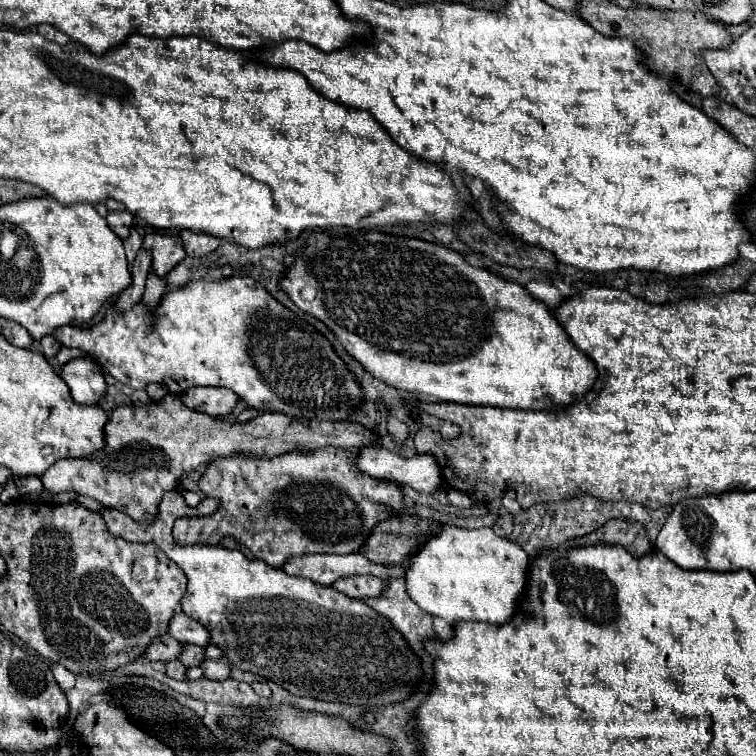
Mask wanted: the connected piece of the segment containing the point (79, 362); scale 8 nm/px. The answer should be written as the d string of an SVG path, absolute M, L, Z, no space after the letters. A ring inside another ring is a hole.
M75 358L61 368L61 378L77 404L97 404L105 396L105 378L101 366L91 358Z

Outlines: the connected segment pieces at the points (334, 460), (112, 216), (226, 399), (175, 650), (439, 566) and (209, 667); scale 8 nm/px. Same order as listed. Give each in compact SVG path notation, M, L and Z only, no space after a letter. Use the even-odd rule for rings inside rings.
M319 448L313 452L293 450L275 458L253 458L253 456L229 456L217 458L205 466L199 478L199 488L205 496L217 498L221 502L219 510L211 516L179 518L173 526L175 542L181 546L207 544L217 546L223 536L235 538L239 544L247 546L257 560L267 562L273 568L283 568L283 564L293 556L305 554L351 554L359 552L365 538L371 534L373 526L391 518L391 512L403 508L403 490L399 484L369 478L353 466L359 450L343 448Z
M117 210L117 212L109 212L107 216L109 228L121 238L125 240L129 236L129 228L133 224L133 214L129 210Z
M189 388L181 394L181 400L187 408L217 418L231 414L239 398L227 388Z
M165 634L165 636L159 636L157 640L153 640L153 644L147 648L143 658L149 662L153 662L153 660L169 662L169 660L177 660L181 650L183 650L183 644L177 642L173 636Z
M445 526L441 534L431 536L425 546L411 558L411 564L407 568L405 580L407 580L407 592L417 602L421 610L425 610L431 616L439 616L451 624L461 620L473 620L473 622L491 622L491 624L505 624L511 622L521 612L523 598L529 586L527 570L531 566L531 558L527 552L507 540L499 538L493 528L479 528L479 530L465 530L455 526Z
M205 660L201 668L209 680L225 680L231 676L231 666L225 660Z

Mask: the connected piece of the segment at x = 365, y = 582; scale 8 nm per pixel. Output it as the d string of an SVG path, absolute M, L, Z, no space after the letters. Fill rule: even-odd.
M349 576L349 578L337 580L333 586L337 590L341 590L343 594L347 594L347 596L363 600L363 598L377 598L377 596L381 596L385 582L375 578L375 576Z

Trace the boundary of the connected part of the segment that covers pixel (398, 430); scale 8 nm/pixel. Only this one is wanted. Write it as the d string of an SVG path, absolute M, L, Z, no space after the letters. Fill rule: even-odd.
M392 416L388 418L387 430L392 434L393 439L400 444L405 444L409 437L409 428L406 427L406 424L399 420L393 420Z

